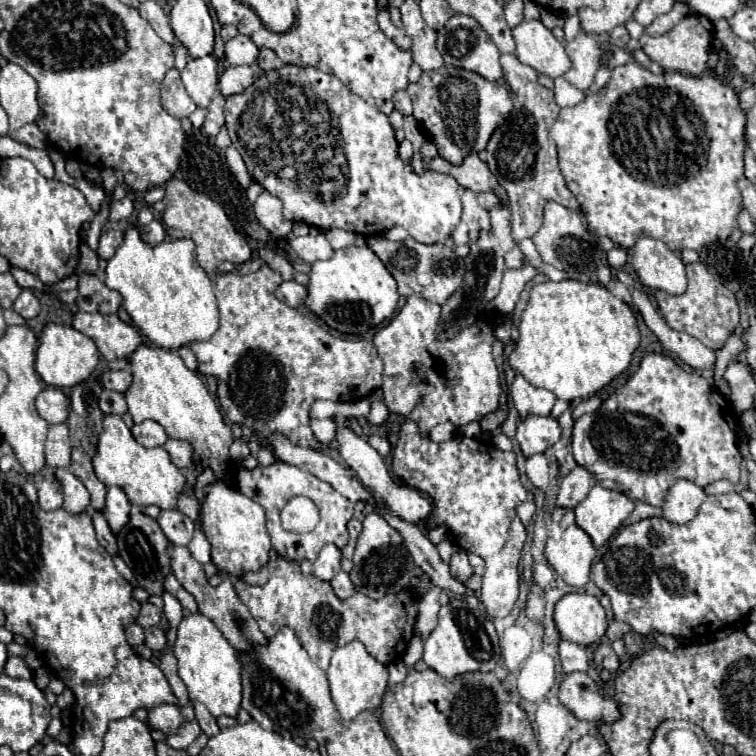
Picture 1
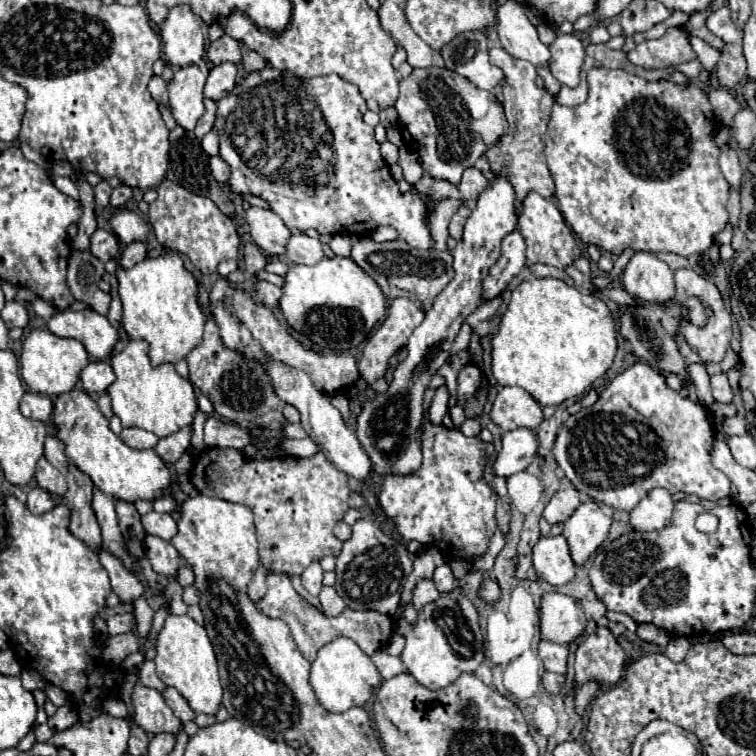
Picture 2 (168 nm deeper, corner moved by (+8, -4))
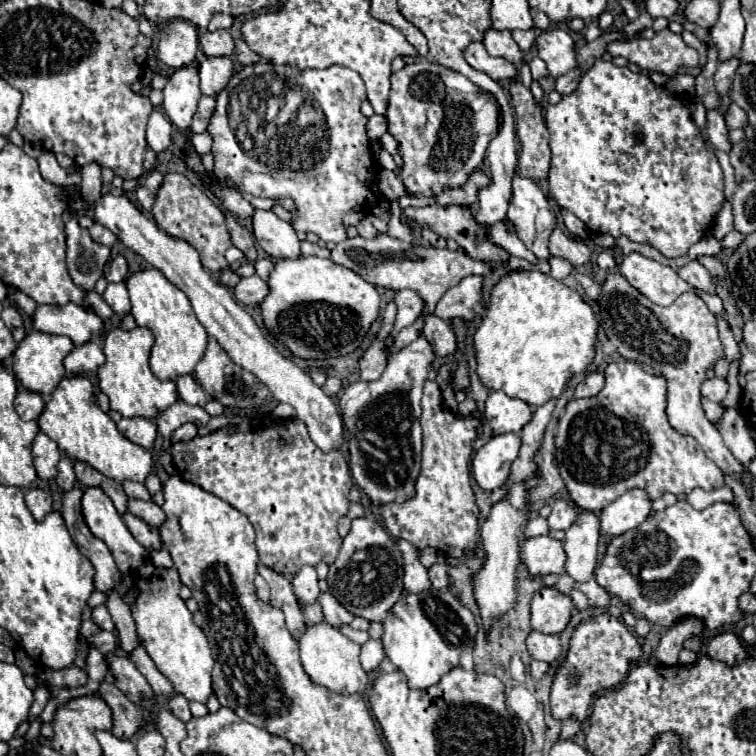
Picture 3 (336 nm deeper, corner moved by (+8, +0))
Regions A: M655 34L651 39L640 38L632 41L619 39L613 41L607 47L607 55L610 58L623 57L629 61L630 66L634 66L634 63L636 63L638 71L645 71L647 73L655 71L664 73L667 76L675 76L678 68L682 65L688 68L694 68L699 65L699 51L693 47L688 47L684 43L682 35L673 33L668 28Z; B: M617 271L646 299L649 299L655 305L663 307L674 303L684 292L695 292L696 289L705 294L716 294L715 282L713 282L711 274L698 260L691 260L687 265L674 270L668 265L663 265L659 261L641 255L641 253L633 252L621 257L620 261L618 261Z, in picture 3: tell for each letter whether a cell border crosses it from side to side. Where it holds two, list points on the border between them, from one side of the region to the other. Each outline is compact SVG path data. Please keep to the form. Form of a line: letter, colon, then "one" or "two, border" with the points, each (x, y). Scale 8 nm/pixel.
A: one
B: two, border (677, 270), (677, 274), (695, 289)

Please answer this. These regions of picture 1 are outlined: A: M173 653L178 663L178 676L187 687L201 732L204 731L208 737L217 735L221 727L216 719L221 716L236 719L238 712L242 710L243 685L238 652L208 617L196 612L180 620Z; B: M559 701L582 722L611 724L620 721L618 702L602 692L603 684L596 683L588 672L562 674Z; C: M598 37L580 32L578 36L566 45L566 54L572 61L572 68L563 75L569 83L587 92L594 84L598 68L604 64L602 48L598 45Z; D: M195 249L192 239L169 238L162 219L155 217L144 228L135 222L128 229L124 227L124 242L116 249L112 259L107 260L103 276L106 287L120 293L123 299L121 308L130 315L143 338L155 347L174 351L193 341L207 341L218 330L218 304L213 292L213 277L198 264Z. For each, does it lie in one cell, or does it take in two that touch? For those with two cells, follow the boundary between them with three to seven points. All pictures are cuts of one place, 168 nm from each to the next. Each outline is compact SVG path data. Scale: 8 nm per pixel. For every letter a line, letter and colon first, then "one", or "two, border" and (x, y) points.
A: two, border (191, 702), (200, 702), (217, 717)
B: one
C: one
D: two, border (142, 228), (141, 236), (150, 244), (155, 244), (168, 237)

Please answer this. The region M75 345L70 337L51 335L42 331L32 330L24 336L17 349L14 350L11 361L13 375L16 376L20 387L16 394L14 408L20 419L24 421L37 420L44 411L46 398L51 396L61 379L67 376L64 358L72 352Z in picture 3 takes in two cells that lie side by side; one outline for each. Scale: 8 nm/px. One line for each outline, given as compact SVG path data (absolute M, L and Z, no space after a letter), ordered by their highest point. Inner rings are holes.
M32 330L24 336L17 349L14 350L11 361L13 363L13 375L16 376L20 387L34 391L43 397L51 396L61 379L67 376L64 367L64 358L72 352L75 345L70 337L51 335L42 331Z
M20 389L16 394L14 408L20 419L24 421L37 420L44 411L46 397L34 391Z

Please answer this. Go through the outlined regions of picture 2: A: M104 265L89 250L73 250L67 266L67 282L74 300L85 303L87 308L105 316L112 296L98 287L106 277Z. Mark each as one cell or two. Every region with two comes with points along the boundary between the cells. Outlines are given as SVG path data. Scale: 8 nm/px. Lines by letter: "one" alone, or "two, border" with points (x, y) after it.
A: one

